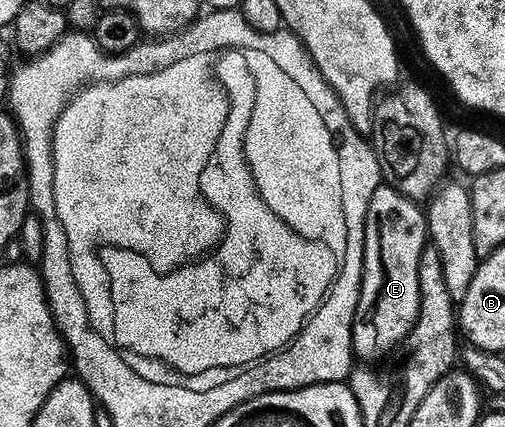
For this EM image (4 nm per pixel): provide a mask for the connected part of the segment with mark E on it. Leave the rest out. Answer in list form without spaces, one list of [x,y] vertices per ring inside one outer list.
[[[384,183],[372,195],[366,212],[362,294],[354,320],[355,358],[381,362],[412,331],[422,306],[420,255],[426,248],[428,230],[423,206]]]

